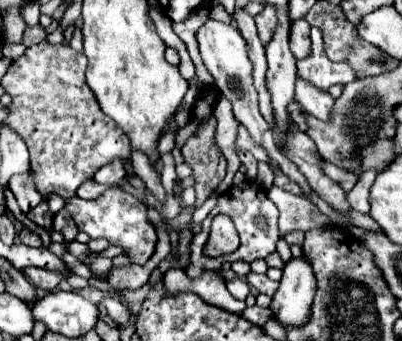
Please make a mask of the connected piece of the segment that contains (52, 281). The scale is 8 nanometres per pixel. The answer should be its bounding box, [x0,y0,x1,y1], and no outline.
[25,268,65,292]

